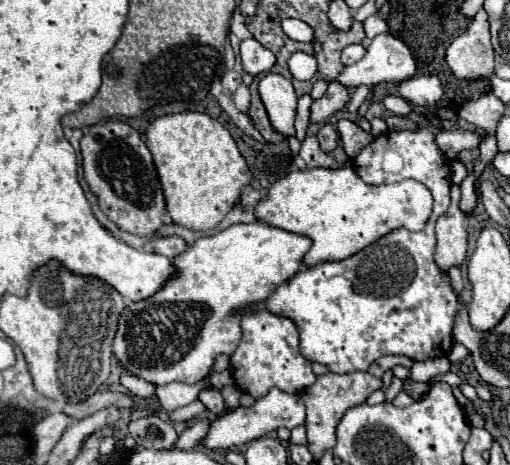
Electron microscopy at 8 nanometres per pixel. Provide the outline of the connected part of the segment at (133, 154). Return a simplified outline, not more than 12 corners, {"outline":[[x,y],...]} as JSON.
{"outline":[[106,120],[80,142],[84,178],[124,232],[152,236],[166,202],[138,130]]}

